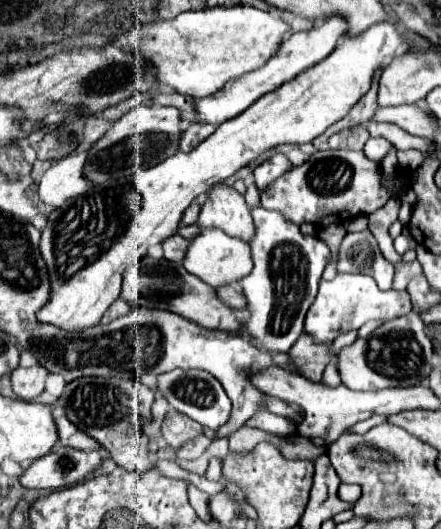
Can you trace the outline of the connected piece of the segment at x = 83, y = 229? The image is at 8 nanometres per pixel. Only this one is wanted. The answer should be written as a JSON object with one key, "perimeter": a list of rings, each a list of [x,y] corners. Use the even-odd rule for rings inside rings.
{"perimeter":[[[378,21],[356,37],[344,37],[324,61],[316,63],[314,67],[304,69],[300,75],[282,83],[272,93],[262,95],[242,115],[222,123],[206,141],[202,141],[190,153],[178,151],[176,155],[168,157],[166,161],[162,161],[160,165],[152,169],[138,171],[126,181],[118,181],[118,183],[110,181],[104,185],[96,185],[90,191],[74,199],[68,199],[62,207],[54,209],[48,215],[48,225],[44,227],[42,237],[40,237],[40,253],[42,253],[42,259],[46,261],[48,277],[50,277],[50,301],[36,313],[38,321],[50,323],[66,333],[80,333],[82,329],[98,325],[102,315],[108,311],[108,307],[120,297],[124,269],[140,261],[140,257],[146,255],[148,247],[158,245],[162,243],[162,239],[176,233],[184,209],[192,203],[192,199],[198,193],[204,193],[214,183],[222,183],[226,177],[236,173],[248,161],[256,159],[258,155],[262,155],[264,151],[276,145],[310,143],[312,139],[322,135],[332,123],[340,121],[358,103],[362,95],[368,93],[372,85],[372,75],[382,65],[382,61],[386,61],[388,57],[392,59],[396,53],[402,53],[406,45],[408,41],[394,21]],[[134,189],[138,191],[136,211],[134,211]]]}

